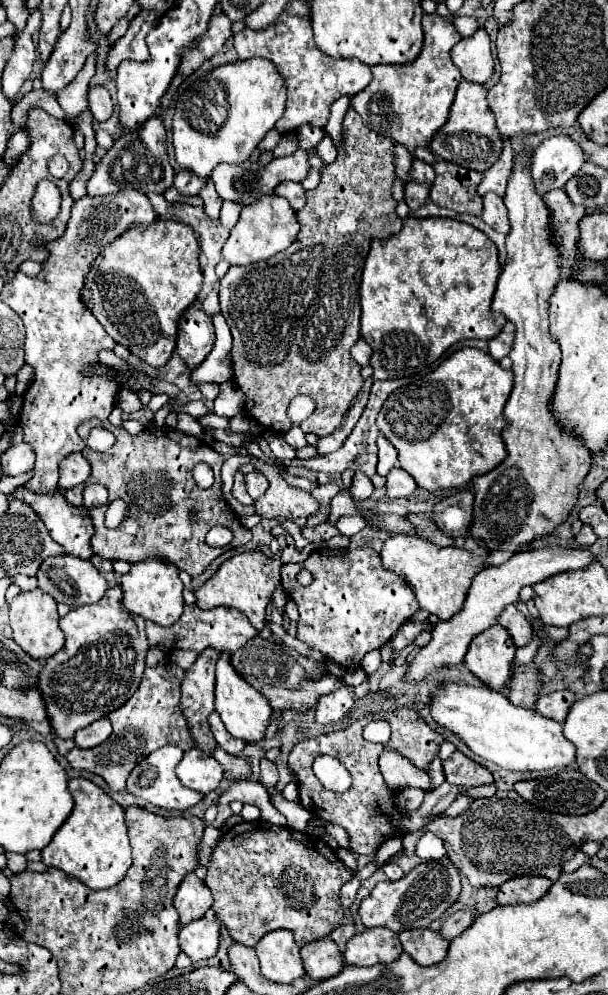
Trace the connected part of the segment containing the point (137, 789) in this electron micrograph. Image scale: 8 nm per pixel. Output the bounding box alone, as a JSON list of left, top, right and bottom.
[127,744,203,810]

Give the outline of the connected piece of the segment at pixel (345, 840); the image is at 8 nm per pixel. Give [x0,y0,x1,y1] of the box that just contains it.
[326,823,351,851]

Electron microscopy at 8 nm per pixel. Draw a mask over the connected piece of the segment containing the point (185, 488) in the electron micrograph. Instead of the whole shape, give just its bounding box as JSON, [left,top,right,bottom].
[79,422,251,578]

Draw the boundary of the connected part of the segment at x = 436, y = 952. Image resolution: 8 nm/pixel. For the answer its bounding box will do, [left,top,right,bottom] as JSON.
[399,930,449,966]

